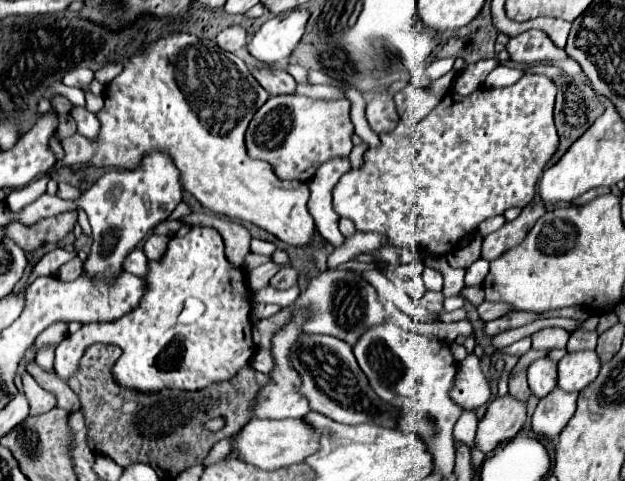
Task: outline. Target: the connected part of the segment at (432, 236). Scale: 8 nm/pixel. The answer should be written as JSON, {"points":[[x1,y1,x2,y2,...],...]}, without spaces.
{"points":[[522,75,520,81,516,81,514,85,508,87,500,87,500,89,488,89,488,87,480,87,474,93,462,97,456,91,450,91,430,113,426,119,414,123,414,119,410,117,400,117,398,125,390,131,390,133,382,133,380,135,380,145,372,147,364,153,362,157,362,167,358,169,350,169,348,173,344,173,344,177,340,177,340,181,336,183,334,191,332,191,332,203,334,203,334,211,340,217,346,217,350,221,354,221,356,231,360,233,380,233,386,237,386,243,392,247,402,247,408,249,412,253,424,251,430,255,446,255,448,251,452,251,456,245,460,245,470,233,476,233,476,227,494,215,502,215,508,207,526,207,530,203,530,199,536,193,536,181,540,179,546,163,550,161,550,157,554,155,554,151,558,149,558,135,556,135,556,127,554,127,554,101,556,101,556,93,558,87,552,79,548,79,546,75]]}

